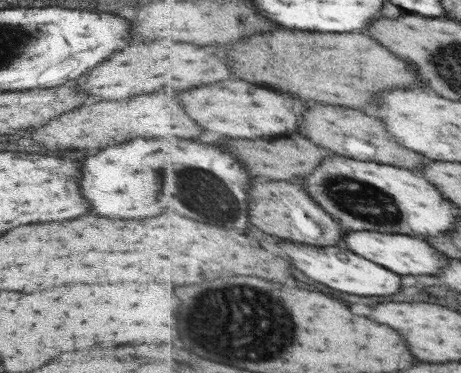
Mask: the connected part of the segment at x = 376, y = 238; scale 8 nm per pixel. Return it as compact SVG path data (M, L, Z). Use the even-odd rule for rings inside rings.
M351 232L345 236L345 244L355 254L361 254L363 258L369 258L373 262L381 262L381 266L397 272L397 274L437 274L441 266L445 266L445 256L435 250L429 242L417 240L405 234L379 234L379 232Z

